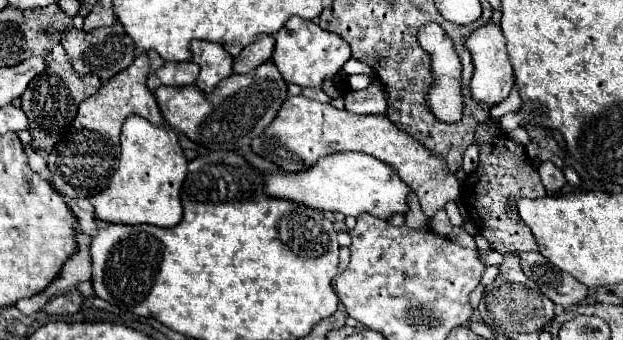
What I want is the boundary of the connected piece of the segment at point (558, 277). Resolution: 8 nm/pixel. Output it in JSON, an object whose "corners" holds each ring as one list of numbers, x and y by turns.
{"corners":[[539,252,521,254,521,266,523,266,525,276,531,278,541,288,541,292,551,302,555,302,563,308,579,304,589,294,589,288,585,284,577,282,571,274,561,272]]}

